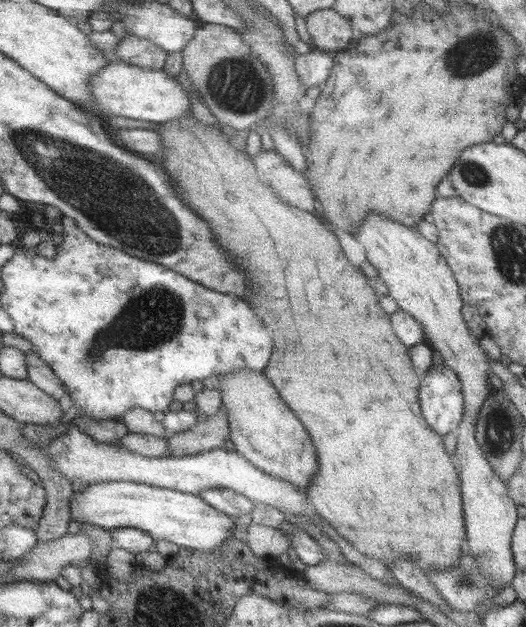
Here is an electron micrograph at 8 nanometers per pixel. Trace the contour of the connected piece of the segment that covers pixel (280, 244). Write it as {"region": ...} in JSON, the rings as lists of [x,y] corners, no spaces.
{"region":[[[191,112],[188,116],[160,123],[154,129],[161,134],[164,141],[164,152],[159,154],[157,159],[171,173],[172,182],[175,183],[179,195],[209,222],[219,244],[223,245],[223,248],[237,260],[239,266],[249,274],[249,278],[253,280],[253,295],[248,299],[248,303],[253,305],[261,318],[265,319],[265,324],[275,331],[273,333],[275,355],[271,360],[271,367],[267,368],[267,373],[259,373],[259,370],[253,368],[241,368],[236,371],[237,373],[219,376],[223,385],[220,391],[223,394],[224,411],[228,413],[231,422],[231,439],[236,450],[268,474],[292,481],[306,492],[310,492],[310,498],[323,519],[361,553],[379,560],[389,568],[397,558],[417,560],[427,573],[458,564],[464,554],[463,539],[468,535],[459,462],[449,453],[445,437],[439,435],[427,421],[421,398],[423,378],[413,361],[409,344],[406,344],[396,332],[392,315],[383,309],[381,296],[373,289],[374,284],[371,279],[359,267],[353,265],[353,261],[347,257],[341,245],[339,235],[333,233],[323,223],[325,219],[321,219],[321,215],[317,217],[309,211],[303,211],[283,199],[274,187],[263,179],[255,157],[246,149],[235,148],[231,143],[231,136],[223,131],[221,124],[217,127],[207,125]]]}

